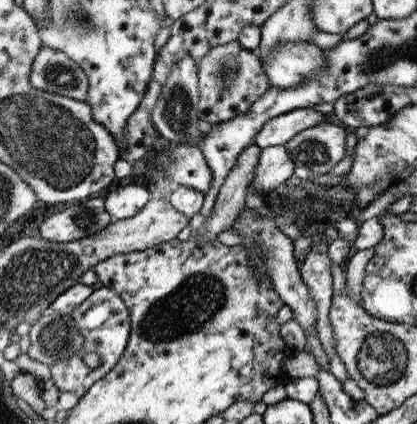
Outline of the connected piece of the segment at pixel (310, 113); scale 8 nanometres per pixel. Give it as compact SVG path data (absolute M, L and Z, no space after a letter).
M313 108L293 109L293 111L288 111L283 115L267 119L261 125L261 129L255 133L252 143L260 148L284 145L299 131L321 125L327 121L334 121L330 113L324 114L313 110Z

